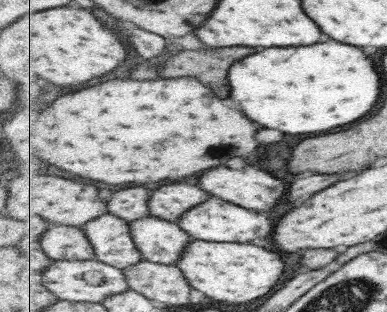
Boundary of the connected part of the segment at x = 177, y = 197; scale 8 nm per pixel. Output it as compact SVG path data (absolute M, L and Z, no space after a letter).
M173 183L153 191L149 197L151 216L179 223L183 213L209 199L209 193L187 183Z

